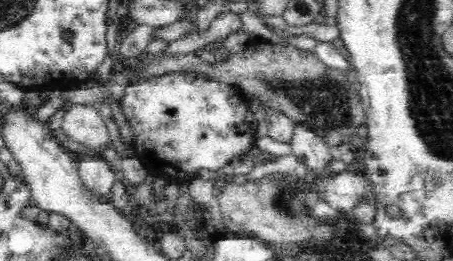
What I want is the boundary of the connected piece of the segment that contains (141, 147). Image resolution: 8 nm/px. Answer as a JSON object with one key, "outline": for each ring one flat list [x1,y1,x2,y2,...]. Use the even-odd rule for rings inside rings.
{"outline":[[174,73,154,78,137,80,129,84,118,101,119,113,133,130,135,157,139,158,145,175,161,177,171,183,187,183,195,179,199,171,217,171,229,165,231,159,247,155,256,146,251,123,245,121,250,107,249,97,238,86,218,80,208,80,195,74]]}

